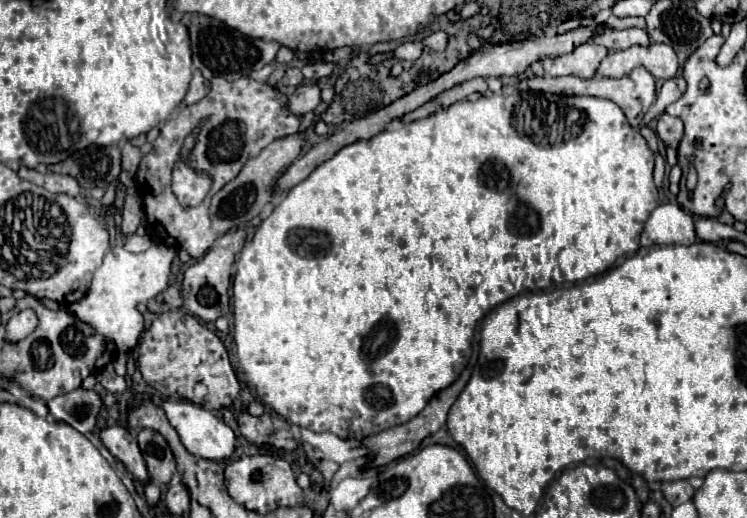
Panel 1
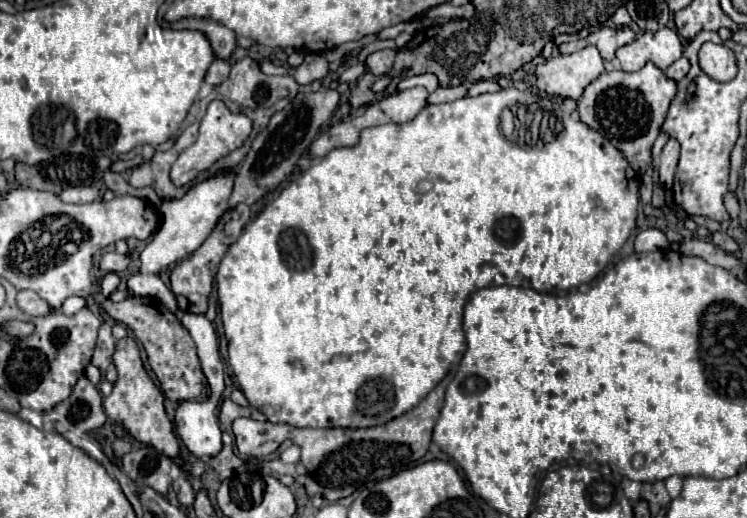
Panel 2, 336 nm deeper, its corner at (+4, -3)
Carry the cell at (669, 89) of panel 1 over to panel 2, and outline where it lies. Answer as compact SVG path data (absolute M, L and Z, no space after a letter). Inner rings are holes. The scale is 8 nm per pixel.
M682 56L680 60L676 60L676 62L666 70L666 76L668 76L668 80L680 82L680 80L688 74L688 70L690 70L690 62Z

